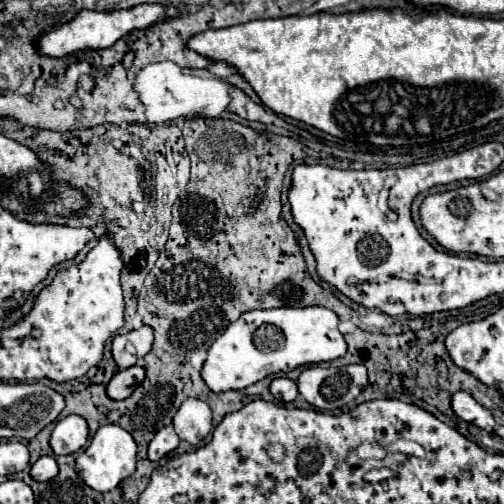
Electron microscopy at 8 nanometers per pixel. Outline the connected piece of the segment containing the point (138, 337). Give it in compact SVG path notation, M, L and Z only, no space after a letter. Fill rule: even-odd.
M146 324L138 330L130 330L126 334L114 336L112 354L114 354L116 364L122 370L138 364L138 360L150 352L152 342L154 342L154 334L152 334L152 328Z

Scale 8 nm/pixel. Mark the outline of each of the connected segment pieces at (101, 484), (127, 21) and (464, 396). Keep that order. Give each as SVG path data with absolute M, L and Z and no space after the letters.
M106 424L102 428L98 428L90 446L78 454L76 470L92 490L96 490L96 492L114 490L124 478L132 476L136 470L136 442L134 442L134 438L124 428L120 428L116 424Z
M140 4L132 10L116 10L116 12L92 12L92 10L82 10L72 22L54 26L50 32L44 32L38 38L38 50L50 58L62 58L70 52L78 50L100 50L112 46L116 40L120 40L124 34L136 30L136 28L148 28L154 26L162 20L166 20L166 8L158 4Z
M456 392L452 396L452 408L456 412L458 418L470 422L470 424L476 424L480 426L482 430L486 432L494 432L494 434L500 434L500 426L496 424L496 420L492 418L490 410L486 410L482 404L478 404L472 394L468 392Z

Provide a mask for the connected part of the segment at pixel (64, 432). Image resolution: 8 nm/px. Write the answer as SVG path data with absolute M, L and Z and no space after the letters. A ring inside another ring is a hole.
M66 416L58 420L50 446L56 454L74 454L78 452L88 440L88 424L82 416Z

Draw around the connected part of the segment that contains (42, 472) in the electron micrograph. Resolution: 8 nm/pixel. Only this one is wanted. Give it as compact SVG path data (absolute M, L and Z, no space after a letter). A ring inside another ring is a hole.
M40 456L34 464L32 464L32 470L30 470L32 478L38 480L38 482L48 482L52 480L56 474L58 474L58 464L52 456Z

